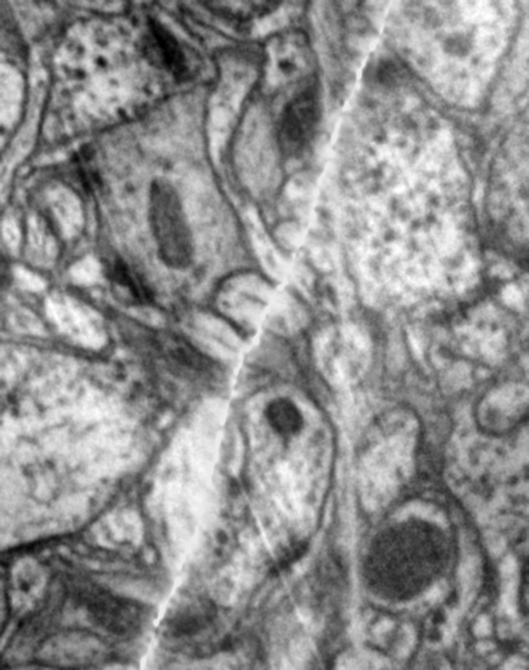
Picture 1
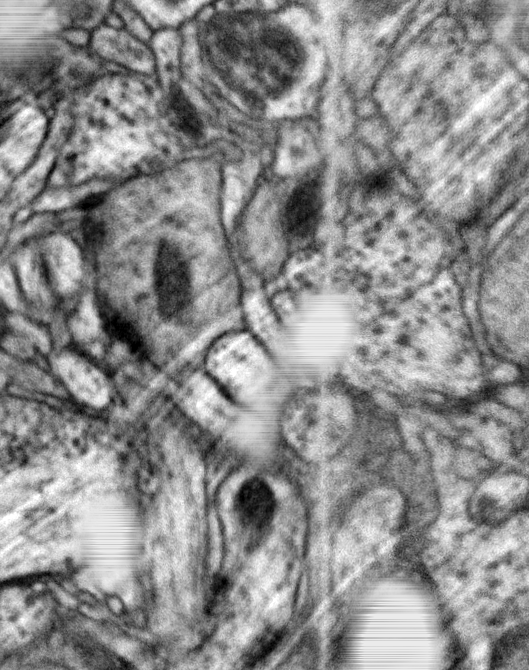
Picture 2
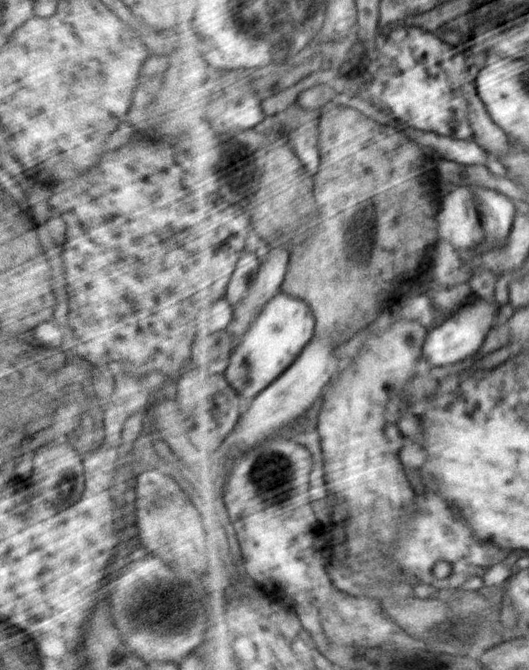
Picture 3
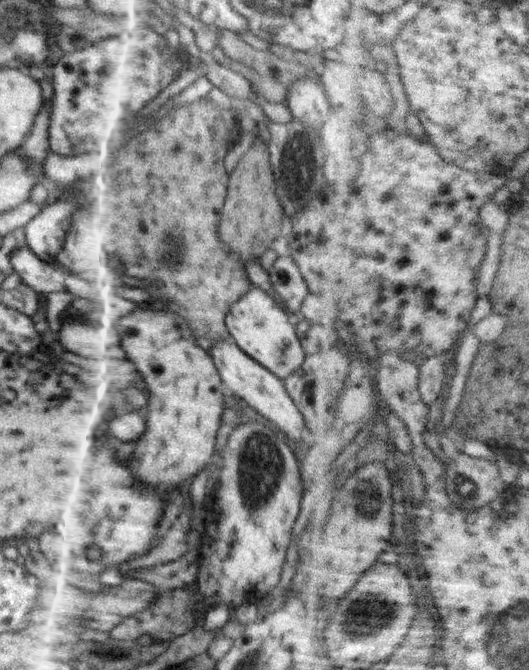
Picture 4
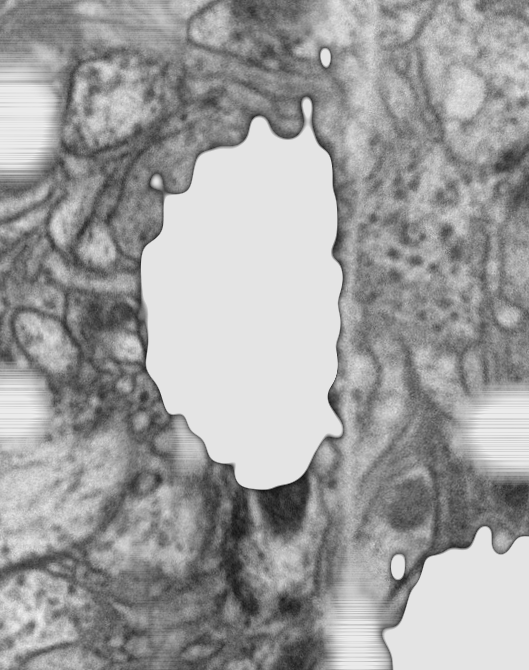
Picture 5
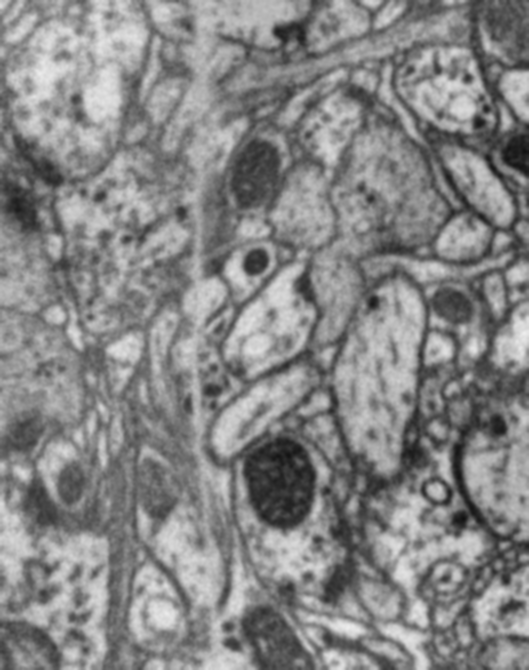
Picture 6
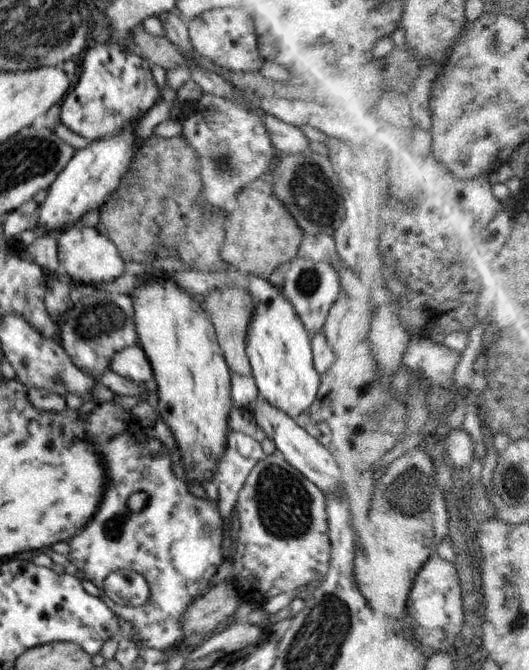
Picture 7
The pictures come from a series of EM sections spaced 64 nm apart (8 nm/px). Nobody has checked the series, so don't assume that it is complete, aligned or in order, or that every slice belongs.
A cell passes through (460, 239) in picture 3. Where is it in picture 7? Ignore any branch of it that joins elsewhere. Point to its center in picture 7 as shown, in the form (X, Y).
(88, 258)

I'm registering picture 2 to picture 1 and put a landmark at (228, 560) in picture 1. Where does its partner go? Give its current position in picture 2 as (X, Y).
(207, 657)

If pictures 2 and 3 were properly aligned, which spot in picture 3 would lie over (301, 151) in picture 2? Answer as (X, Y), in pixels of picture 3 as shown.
(227, 102)

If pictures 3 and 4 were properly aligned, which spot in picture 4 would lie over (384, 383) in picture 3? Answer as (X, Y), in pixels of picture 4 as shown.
(161, 366)

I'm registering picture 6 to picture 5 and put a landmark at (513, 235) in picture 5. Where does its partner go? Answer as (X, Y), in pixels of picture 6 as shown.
(37, 249)

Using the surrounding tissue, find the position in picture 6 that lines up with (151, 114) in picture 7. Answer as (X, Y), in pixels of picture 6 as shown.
(408, 104)

